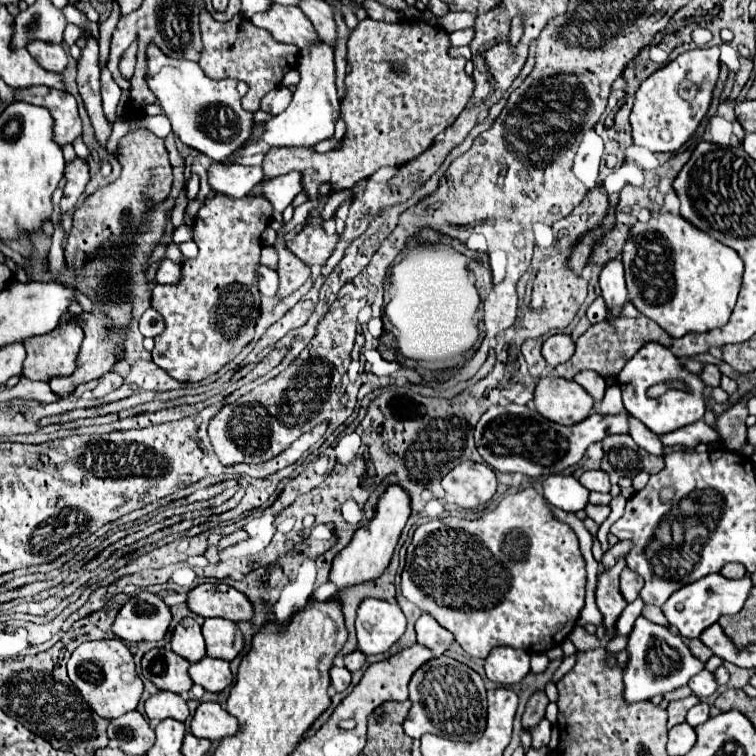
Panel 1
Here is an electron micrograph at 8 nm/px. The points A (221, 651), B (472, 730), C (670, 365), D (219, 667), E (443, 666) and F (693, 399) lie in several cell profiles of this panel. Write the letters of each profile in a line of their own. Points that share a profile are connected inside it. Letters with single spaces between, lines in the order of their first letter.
A
B E
C F
D

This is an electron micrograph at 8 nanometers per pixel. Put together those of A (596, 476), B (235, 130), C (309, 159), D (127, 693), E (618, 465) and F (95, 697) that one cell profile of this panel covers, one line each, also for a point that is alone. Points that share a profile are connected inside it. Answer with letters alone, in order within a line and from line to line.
A
B
C
D F
E

